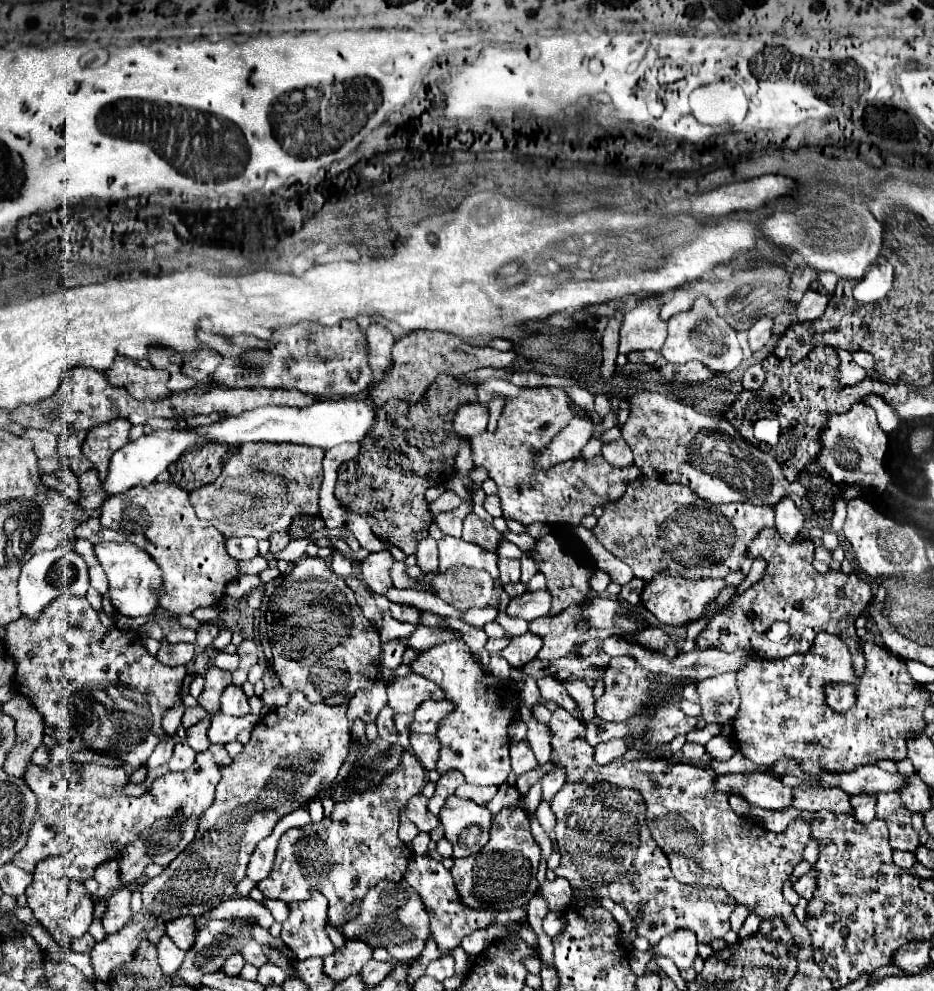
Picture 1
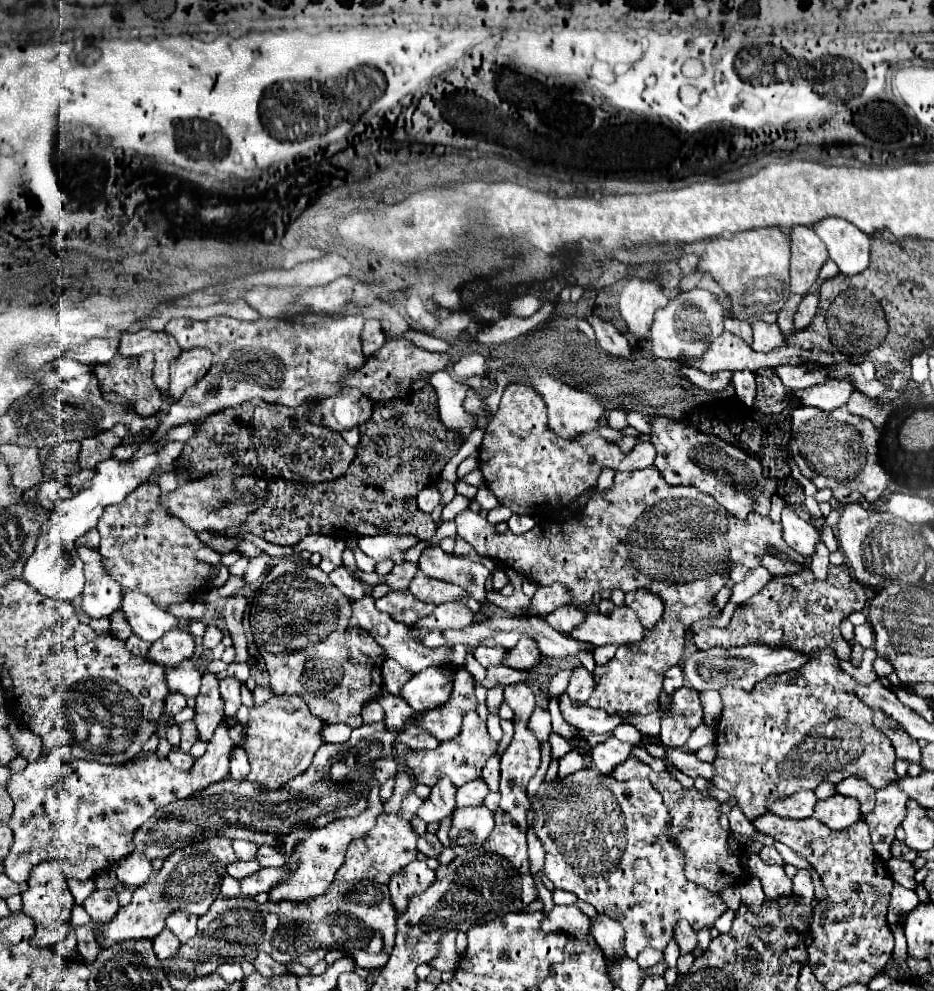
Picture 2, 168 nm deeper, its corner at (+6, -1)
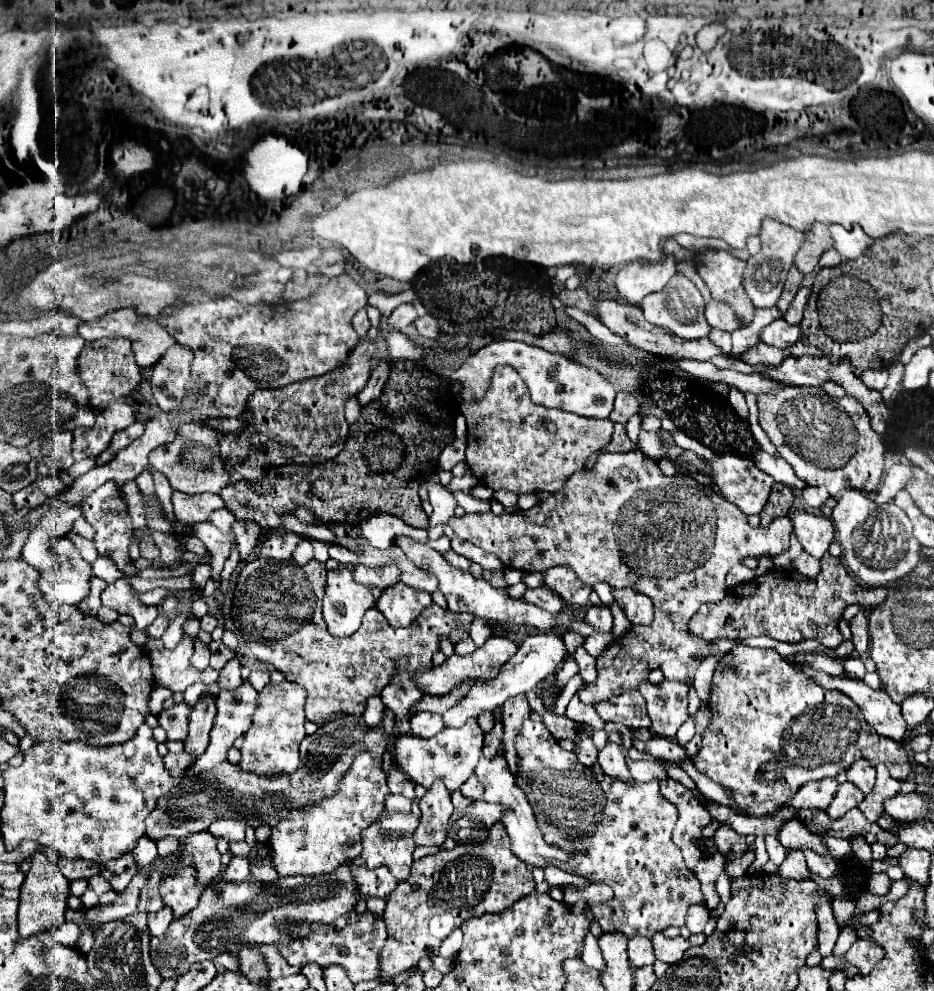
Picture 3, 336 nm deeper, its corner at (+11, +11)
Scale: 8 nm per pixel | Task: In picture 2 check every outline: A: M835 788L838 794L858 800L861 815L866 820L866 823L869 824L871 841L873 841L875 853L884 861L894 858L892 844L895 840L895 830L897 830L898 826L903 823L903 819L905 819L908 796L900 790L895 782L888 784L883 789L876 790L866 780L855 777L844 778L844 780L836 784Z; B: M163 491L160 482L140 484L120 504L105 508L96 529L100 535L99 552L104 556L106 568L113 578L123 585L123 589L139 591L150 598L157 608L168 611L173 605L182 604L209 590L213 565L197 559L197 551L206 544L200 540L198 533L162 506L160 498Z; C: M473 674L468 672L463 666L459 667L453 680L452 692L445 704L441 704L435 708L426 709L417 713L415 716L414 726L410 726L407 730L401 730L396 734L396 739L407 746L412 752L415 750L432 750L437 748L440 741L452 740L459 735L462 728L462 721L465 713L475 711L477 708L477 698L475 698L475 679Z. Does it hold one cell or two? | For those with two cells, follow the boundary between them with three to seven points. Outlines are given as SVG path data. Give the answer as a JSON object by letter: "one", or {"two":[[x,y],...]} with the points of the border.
{"A":{"two":[[876,790],[874,805],[863,816]]},"B":"one","C":{"two":[[413,726],[426,730],[440,740]]}}

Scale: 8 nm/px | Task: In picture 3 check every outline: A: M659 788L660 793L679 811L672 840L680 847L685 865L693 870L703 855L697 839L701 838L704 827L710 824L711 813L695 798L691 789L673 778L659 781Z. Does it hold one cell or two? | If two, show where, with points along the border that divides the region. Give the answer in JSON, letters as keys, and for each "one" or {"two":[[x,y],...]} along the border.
{"A":"one"}

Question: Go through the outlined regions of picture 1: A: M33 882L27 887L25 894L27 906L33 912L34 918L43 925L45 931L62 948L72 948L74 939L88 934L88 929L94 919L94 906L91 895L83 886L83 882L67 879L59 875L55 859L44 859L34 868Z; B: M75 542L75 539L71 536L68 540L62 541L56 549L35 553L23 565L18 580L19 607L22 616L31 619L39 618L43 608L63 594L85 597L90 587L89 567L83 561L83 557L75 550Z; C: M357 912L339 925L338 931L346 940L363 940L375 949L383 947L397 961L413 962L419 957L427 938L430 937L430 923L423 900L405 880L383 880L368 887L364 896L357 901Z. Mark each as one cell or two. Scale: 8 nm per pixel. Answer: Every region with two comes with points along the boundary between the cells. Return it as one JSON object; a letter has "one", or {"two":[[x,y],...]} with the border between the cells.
{"A":"one","B":"one","C":"one"}

